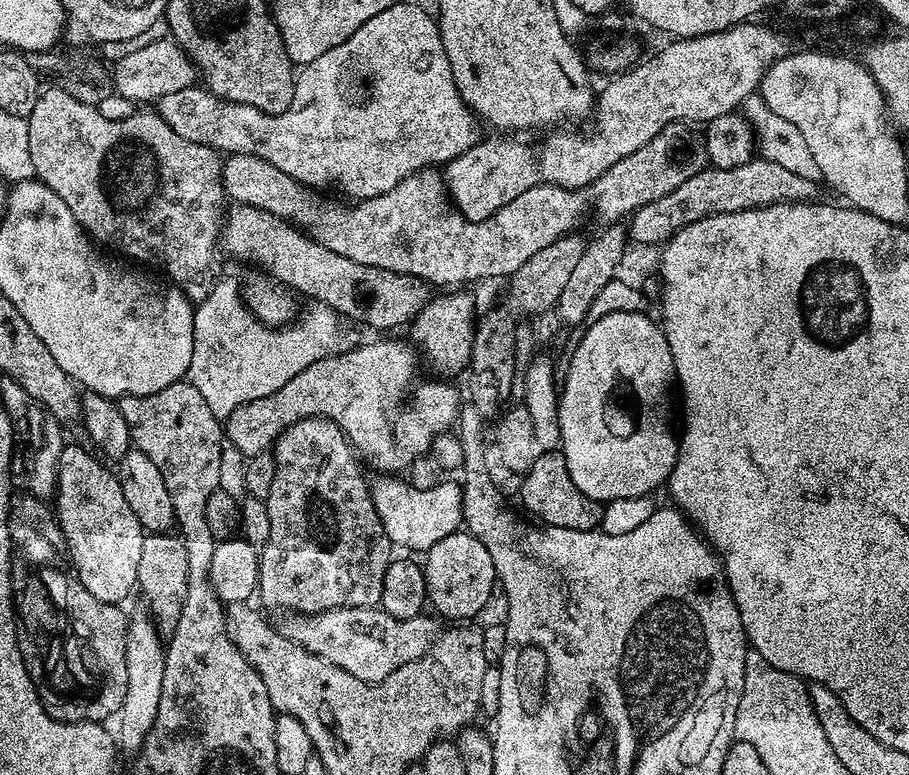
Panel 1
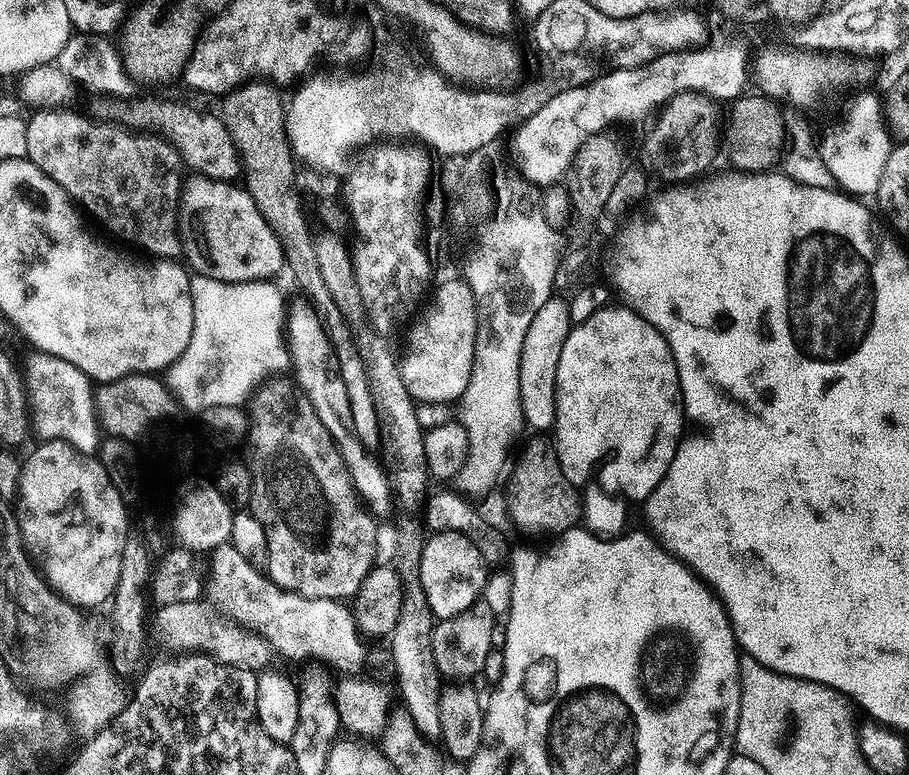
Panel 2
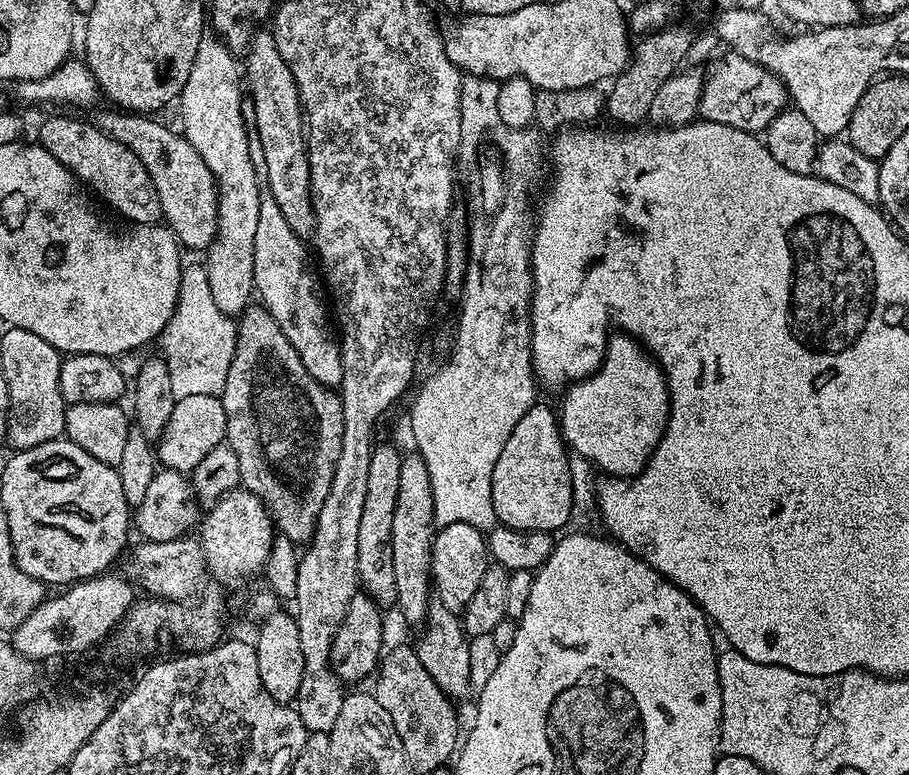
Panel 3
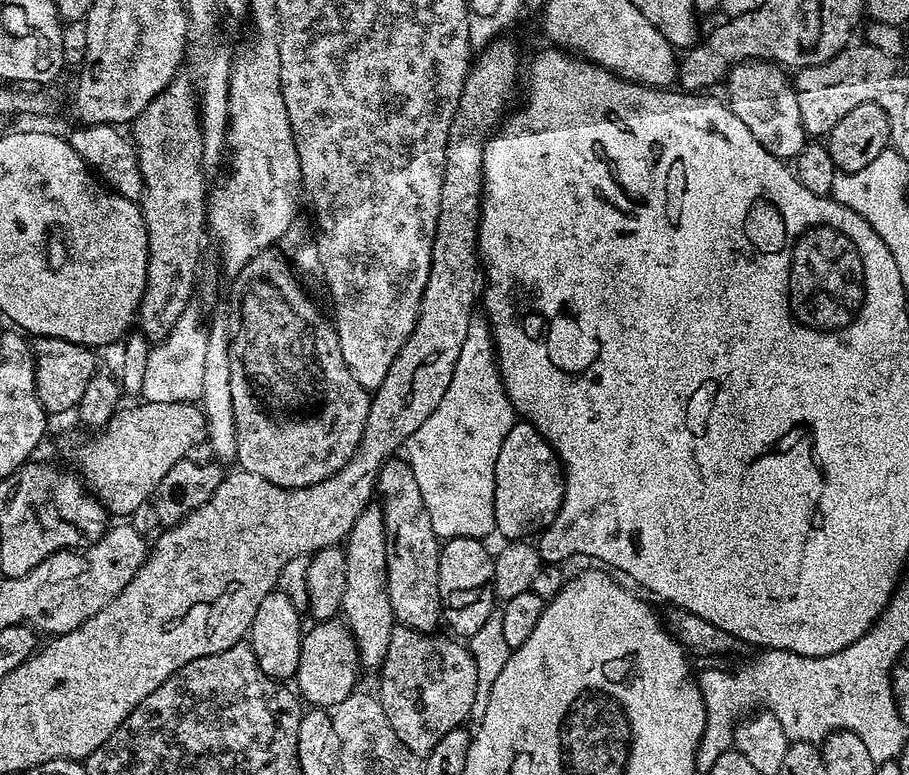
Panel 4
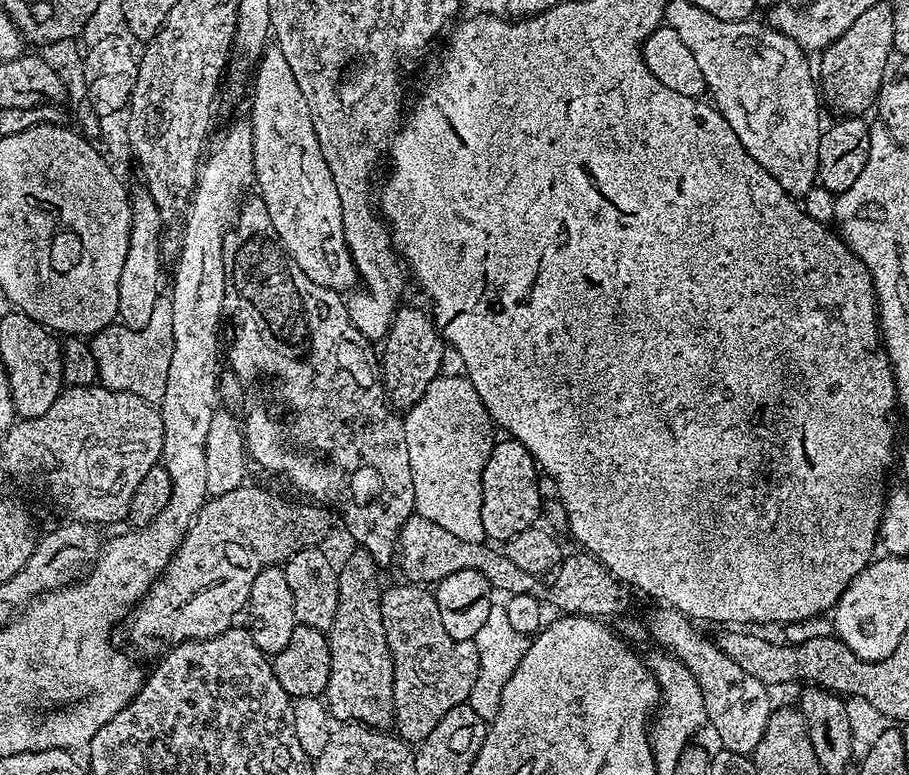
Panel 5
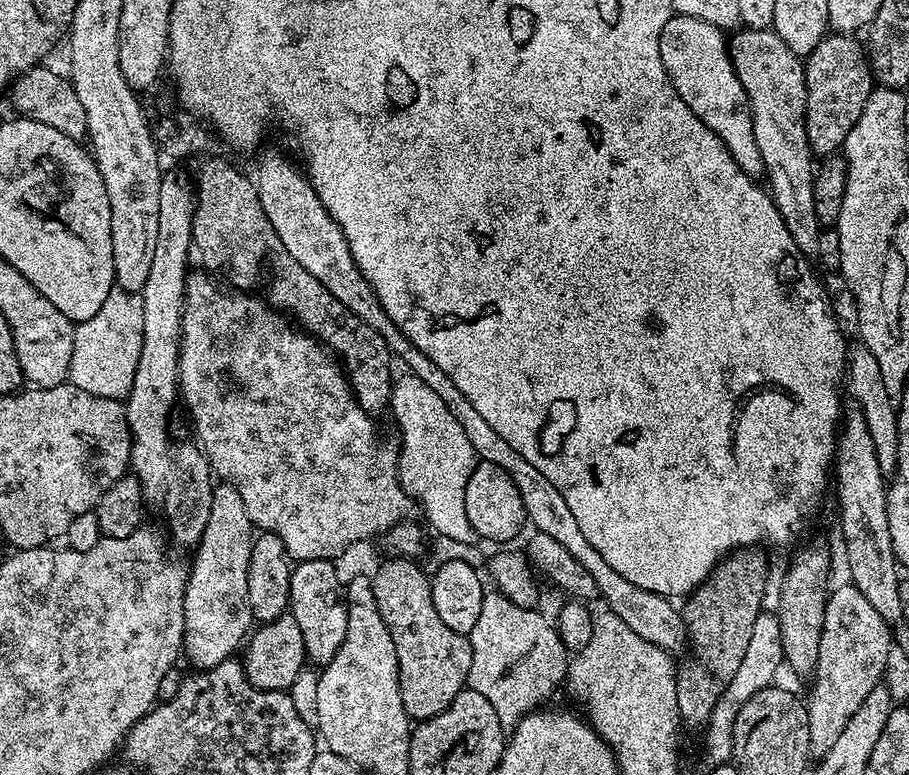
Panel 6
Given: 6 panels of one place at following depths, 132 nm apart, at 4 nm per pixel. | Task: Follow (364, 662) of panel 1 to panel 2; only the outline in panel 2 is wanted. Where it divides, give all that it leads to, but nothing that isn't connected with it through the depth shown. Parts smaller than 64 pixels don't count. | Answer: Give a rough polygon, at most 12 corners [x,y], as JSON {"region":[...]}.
{"region":[[230,542],[206,600],[288,660],[364,660],[347,603],[279,588]]}

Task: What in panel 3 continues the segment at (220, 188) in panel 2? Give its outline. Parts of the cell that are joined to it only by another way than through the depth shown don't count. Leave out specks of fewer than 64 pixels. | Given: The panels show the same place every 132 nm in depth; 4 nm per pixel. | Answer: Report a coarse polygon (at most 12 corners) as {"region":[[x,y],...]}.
{"region":[[111,111],[96,128],[138,154],[185,249],[216,239],[216,180],[179,131]]}

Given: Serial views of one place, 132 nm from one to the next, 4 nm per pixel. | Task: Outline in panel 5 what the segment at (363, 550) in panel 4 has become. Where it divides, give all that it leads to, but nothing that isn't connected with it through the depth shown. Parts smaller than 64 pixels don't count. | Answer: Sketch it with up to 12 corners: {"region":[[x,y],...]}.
{"region":[[369,552],[339,565],[329,712],[388,730],[394,666]]}

